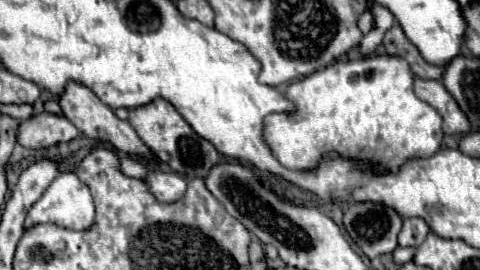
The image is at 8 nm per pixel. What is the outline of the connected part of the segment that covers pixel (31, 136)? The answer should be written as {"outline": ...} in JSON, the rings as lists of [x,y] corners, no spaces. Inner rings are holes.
{"outline":[[[46,111],[22,121],[16,131],[18,143],[30,149],[46,149],[62,141],[72,141],[76,135],[78,129],[66,121],[66,117],[58,117]]]}

